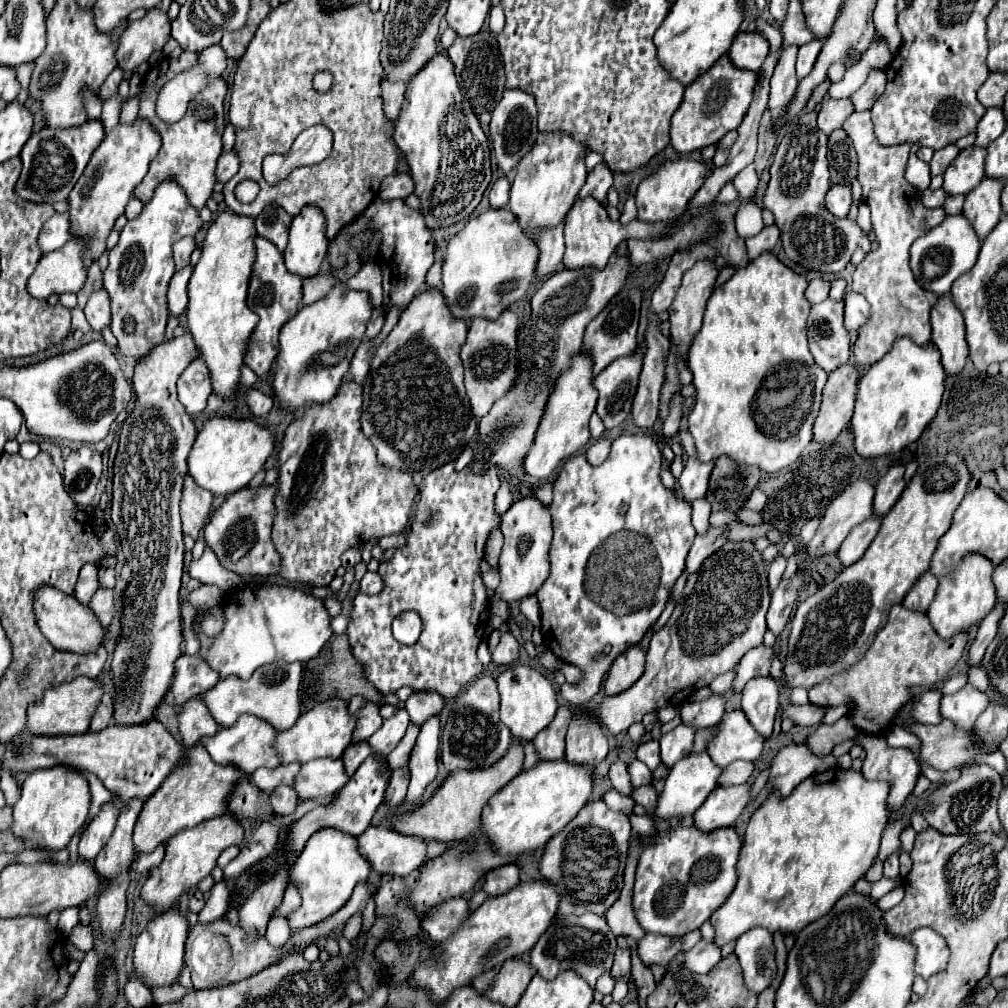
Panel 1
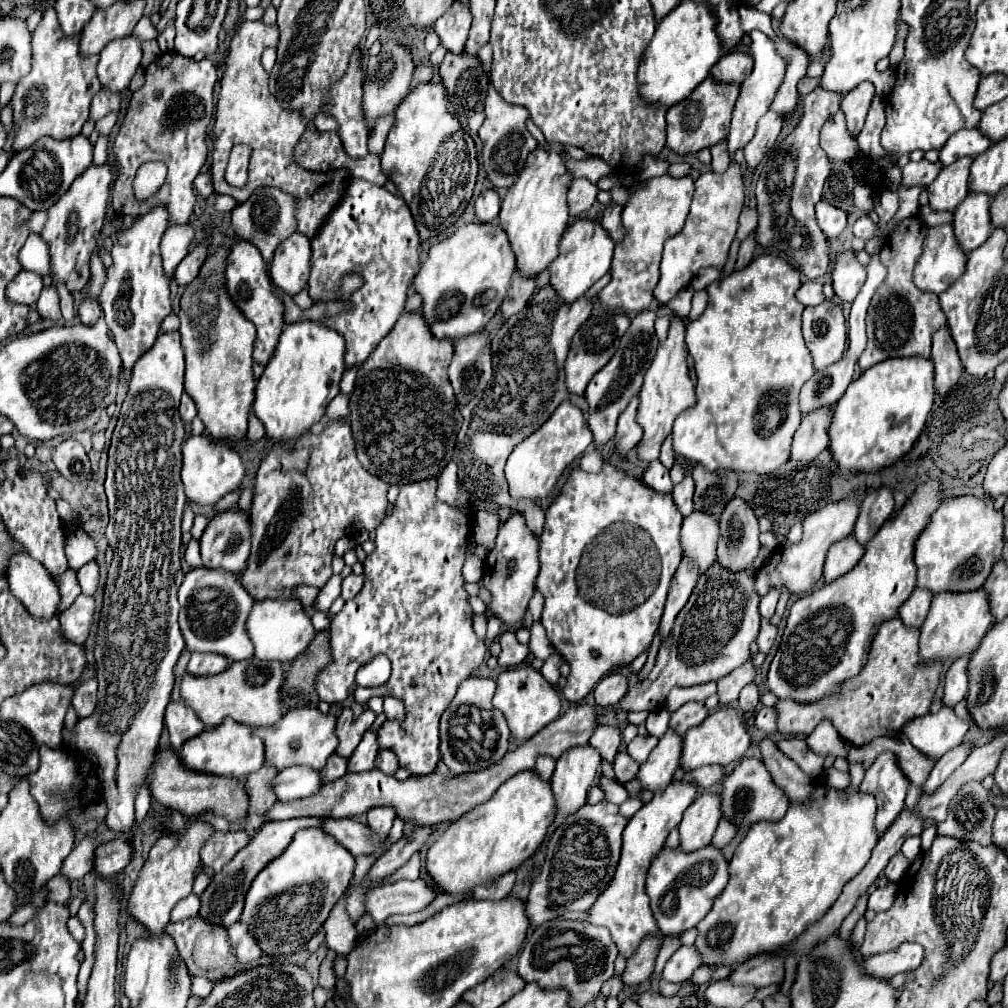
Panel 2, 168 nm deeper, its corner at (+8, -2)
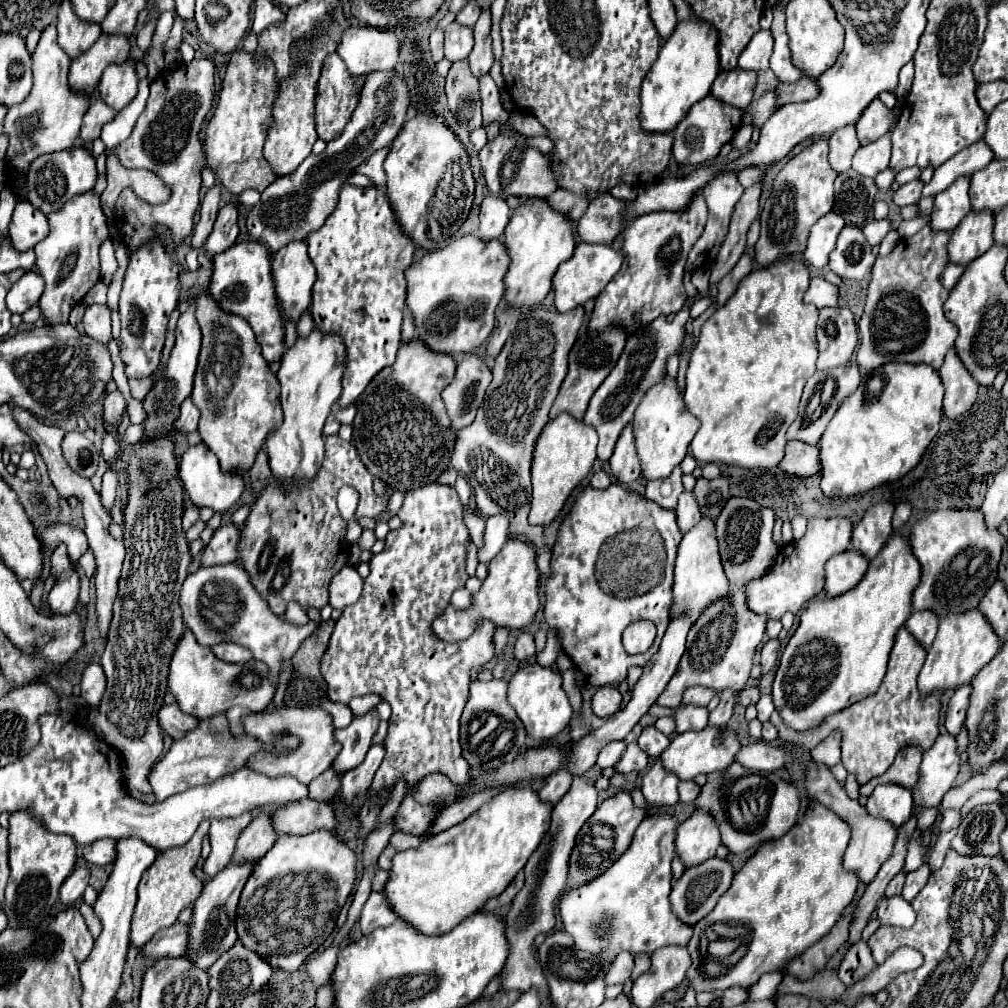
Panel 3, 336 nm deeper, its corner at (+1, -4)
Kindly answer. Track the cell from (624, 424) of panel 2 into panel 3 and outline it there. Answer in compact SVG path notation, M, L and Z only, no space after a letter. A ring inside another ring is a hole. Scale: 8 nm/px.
M627 426L623 430L623 434L619 436L615 452L609 460L609 468L611 468L611 474L615 476L615 480L619 484L629 484L629 482L639 478L641 468L639 468L639 460L635 454L635 440L633 440L633 428L631 426Z

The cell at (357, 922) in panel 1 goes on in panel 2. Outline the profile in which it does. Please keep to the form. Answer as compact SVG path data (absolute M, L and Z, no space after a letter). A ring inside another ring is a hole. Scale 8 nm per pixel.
M328 950L326 960L320 964L320 986L324 988L334 988L336 982L336 972L334 972L334 958L338 954L334 950Z

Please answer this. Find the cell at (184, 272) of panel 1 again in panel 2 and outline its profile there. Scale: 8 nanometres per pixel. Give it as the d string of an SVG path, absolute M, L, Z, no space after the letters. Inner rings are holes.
M202 244L202 246L194 248L194 250L178 264L178 268L176 268L176 272L174 272L174 282L176 282L176 286L188 286L188 284L198 276L198 270L200 270L200 266L202 266L206 254L208 254L208 252L206 252L206 244Z

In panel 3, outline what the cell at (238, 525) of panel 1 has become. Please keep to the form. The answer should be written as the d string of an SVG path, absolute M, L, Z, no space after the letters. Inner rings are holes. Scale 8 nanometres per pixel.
M233 524L217 528L211 542L201 552L201 566L217 566L217 564L235 562L237 544L239 544L239 530Z

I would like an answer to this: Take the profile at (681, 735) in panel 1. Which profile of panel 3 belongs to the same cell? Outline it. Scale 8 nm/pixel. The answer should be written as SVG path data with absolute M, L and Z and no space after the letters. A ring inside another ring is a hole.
M657 760L647 774L643 776L643 796L645 796L645 808L653 806L675 806L679 800L677 794L677 782L679 778L671 772L667 772L661 762Z

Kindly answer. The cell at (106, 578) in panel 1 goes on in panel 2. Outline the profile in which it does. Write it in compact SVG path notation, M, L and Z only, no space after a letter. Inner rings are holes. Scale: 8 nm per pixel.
M88 562L78 570L78 582L82 586L84 594L94 594L98 588L98 564L96 562Z

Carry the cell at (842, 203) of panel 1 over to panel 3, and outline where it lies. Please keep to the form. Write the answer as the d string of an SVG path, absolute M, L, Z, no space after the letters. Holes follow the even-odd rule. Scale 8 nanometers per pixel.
M835 212L825 214L821 220L817 220L817 224L813 224L807 238L807 248L803 252L805 262L809 266L813 266L815 270L821 270L827 266L829 254L833 252L837 236L843 226L845 226L845 220Z

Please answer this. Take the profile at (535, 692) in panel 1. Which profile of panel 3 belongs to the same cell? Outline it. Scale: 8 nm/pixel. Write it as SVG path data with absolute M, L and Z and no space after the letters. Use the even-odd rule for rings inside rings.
M529 662L513 674L509 682L509 704L525 724L527 734L535 740L549 740L563 732L573 714L573 708L561 684L561 674L551 668L543 668L537 662Z

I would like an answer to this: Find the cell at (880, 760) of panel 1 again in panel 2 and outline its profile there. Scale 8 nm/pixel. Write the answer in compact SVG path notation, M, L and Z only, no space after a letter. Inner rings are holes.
M890 752L880 754L874 760L874 764L866 770L860 790L876 796L878 812L876 812L874 826L876 826L878 834L884 834L886 828L894 822L894 818L904 808L904 798L906 798L908 786L910 784L906 782L906 776L902 774L898 760Z

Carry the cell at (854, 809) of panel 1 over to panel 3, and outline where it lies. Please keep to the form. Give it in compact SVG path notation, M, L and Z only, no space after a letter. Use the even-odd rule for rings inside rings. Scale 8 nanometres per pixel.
M817 804L807 810L805 816L785 836L761 844L759 850L735 874L731 888L721 896L717 906L693 926L695 932L687 944L693 960L687 970L689 988L695 992L713 992L731 986L751 988L761 974L785 968L789 960L821 940L853 902L859 886L857 874L847 872L841 864L849 834L851 832L845 820L841 820L829 808Z

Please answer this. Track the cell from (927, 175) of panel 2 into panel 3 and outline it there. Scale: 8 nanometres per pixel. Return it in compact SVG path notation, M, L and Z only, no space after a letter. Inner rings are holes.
M921 180L907 182L903 186L899 186L899 190L893 192L893 204L899 206L899 208L915 204L921 198L921 190L923 190L923 182Z

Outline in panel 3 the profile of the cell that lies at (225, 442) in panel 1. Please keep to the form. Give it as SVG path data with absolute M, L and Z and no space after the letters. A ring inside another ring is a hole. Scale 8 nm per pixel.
M197 444L191 446L179 462L179 478L183 482L185 492L189 494L191 502L197 508L209 506L213 508L217 514L227 512L241 496L243 492L243 478L239 474L223 474L219 468L219 460L217 456L213 456L213 452L209 452L209 448L205 448L205 444Z

